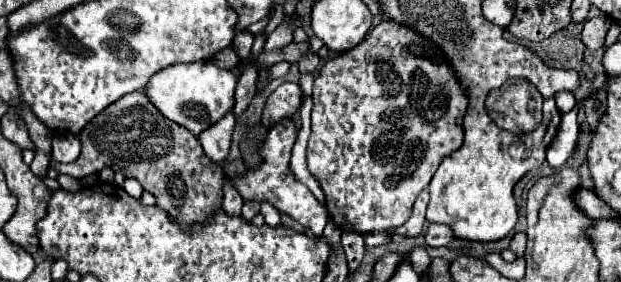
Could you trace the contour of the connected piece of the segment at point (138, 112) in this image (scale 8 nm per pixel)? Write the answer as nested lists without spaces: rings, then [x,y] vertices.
[[[130,92],[130,94],[122,96],[120,100],[116,100],[114,104],[110,104],[106,110],[102,110],[80,132],[80,140],[82,140],[82,154],[72,164],[60,164],[56,168],[60,174],[68,174],[68,176],[74,176],[74,178],[84,178],[84,176],[90,176],[90,174],[98,174],[104,166],[112,166],[114,170],[120,170],[126,178],[138,180],[144,190],[148,190],[156,196],[156,206],[162,208],[170,216],[170,220],[174,220],[178,226],[186,226],[186,228],[200,226],[200,224],[204,226],[222,204],[224,172],[222,172],[220,164],[212,162],[204,154],[198,138],[192,132],[174,124],[172,120],[166,120],[146,100],[146,96],[142,96],[142,92]]]

